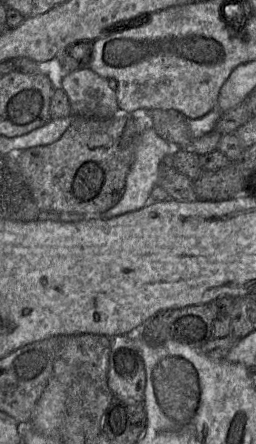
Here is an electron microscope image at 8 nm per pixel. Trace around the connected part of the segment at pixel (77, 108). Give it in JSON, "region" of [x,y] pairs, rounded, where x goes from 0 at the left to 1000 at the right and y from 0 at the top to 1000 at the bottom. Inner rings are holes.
{"region":[[[348,153],[250,164],[238,200],[270,221],[277,261],[426,268],[469,255],[453,182],[395,173]]]}

